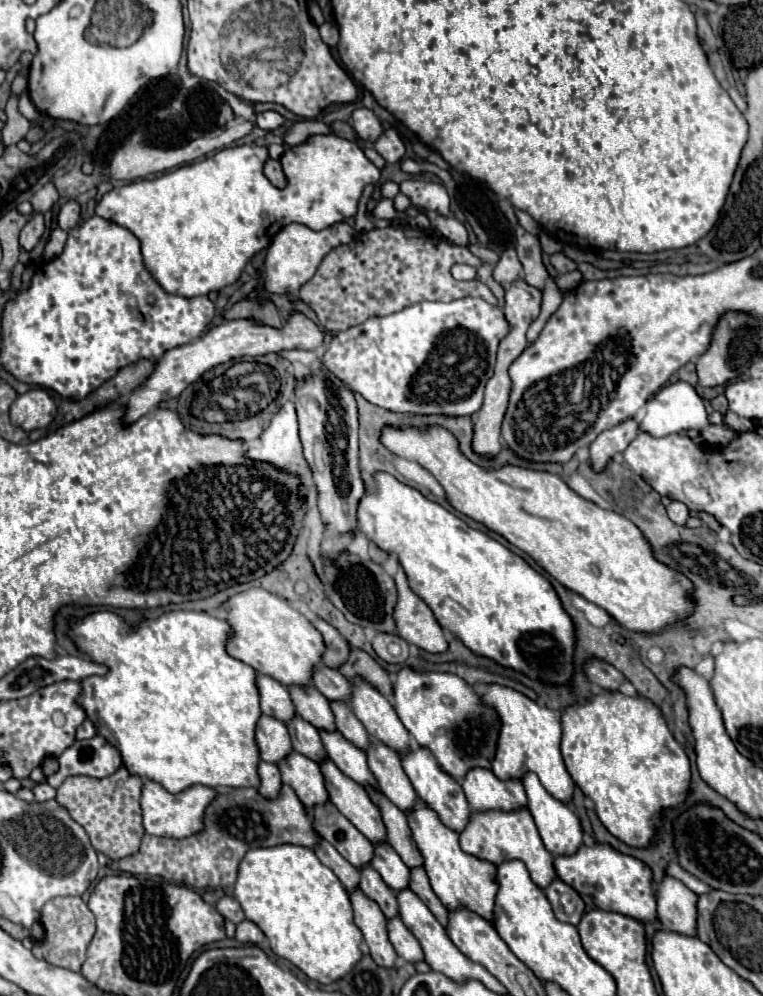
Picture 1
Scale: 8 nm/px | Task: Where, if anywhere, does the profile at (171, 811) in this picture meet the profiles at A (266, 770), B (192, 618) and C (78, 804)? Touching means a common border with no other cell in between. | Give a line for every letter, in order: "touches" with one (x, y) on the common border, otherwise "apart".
A: apart
B: touches (180, 791)
C: touches (140, 806)

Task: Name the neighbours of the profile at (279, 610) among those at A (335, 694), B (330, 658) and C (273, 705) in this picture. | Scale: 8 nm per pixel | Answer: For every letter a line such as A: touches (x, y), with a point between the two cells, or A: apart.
A: touches (312, 672)
B: touches (322, 636)
C: touches (273, 679)

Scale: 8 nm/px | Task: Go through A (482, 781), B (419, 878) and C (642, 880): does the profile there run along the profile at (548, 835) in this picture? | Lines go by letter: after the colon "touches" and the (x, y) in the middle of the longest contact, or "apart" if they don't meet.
A: touches (525, 793)
B: apart
C: touches (569, 855)

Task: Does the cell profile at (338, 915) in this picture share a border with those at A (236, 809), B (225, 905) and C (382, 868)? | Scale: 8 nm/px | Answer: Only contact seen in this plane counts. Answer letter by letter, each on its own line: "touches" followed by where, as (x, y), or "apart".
A: touches (264, 847)
B: touches (239, 904)
C: apart

